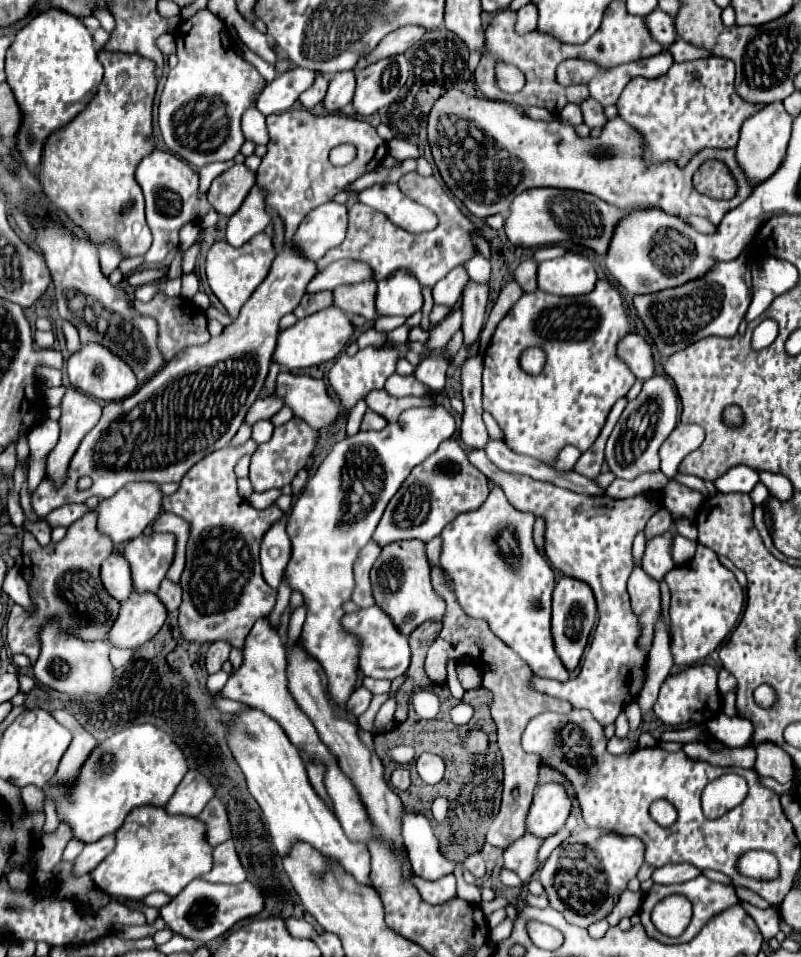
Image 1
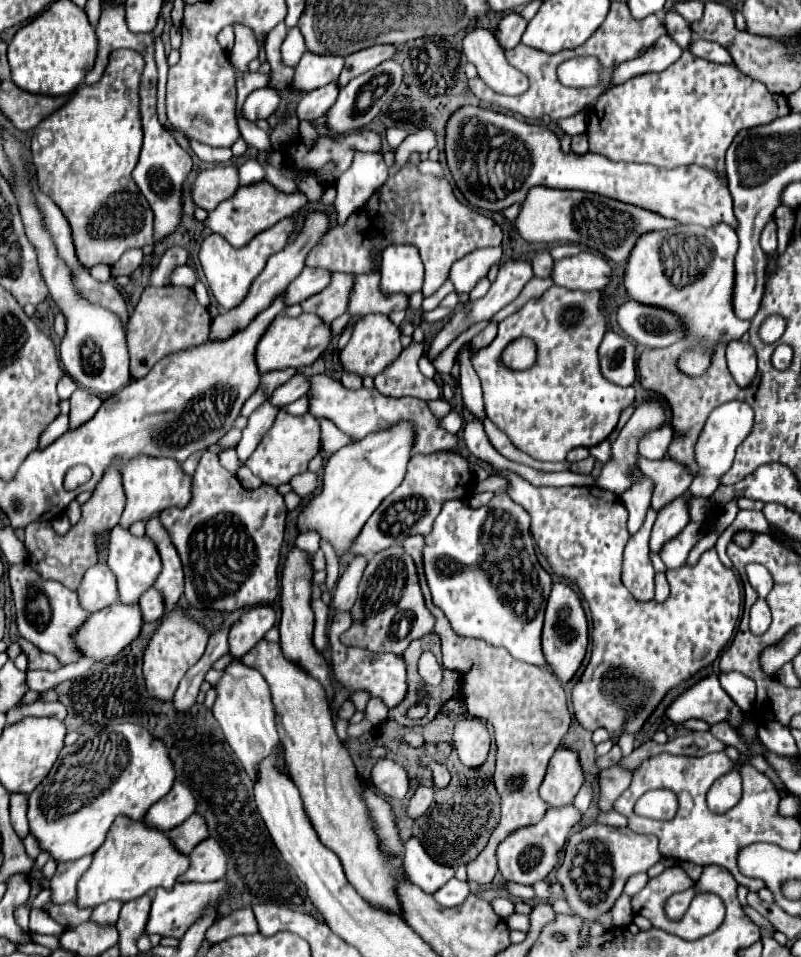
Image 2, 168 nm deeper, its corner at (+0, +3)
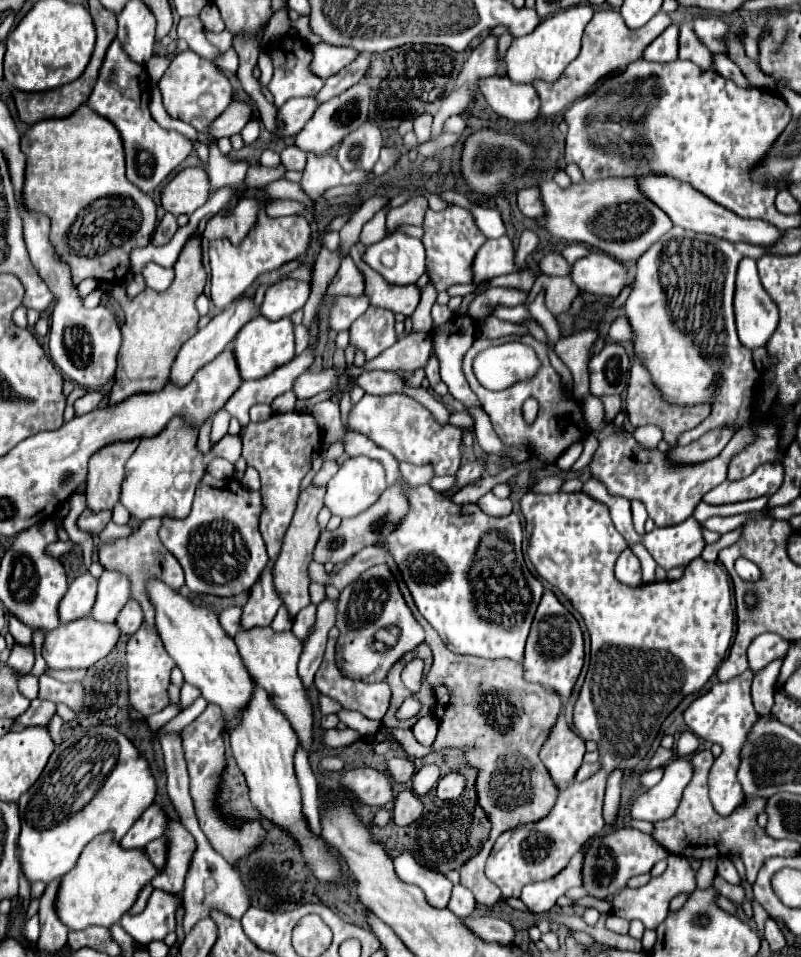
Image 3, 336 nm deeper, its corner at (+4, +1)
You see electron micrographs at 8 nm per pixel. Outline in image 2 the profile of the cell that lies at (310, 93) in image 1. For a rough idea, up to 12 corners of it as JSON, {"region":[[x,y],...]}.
{"region":[[307,50],[295,68],[301,92],[335,82],[345,58]]}

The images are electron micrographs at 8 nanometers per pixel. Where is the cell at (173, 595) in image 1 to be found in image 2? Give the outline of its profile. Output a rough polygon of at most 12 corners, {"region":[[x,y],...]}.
{"region":[[155,588],[141,594],[143,622],[157,622],[165,612]]}

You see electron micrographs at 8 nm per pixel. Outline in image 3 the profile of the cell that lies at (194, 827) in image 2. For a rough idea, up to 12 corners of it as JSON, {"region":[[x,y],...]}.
{"region":[[167,838],[149,842],[145,852],[157,868],[167,864]]}

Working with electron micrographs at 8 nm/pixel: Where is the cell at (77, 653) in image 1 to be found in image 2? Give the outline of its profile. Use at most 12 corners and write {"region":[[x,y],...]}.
{"region":[[9,568],[19,634],[63,664],[87,620],[77,592]]}

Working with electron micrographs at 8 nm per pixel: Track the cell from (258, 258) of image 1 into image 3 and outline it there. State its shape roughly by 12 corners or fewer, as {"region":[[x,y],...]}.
{"region":[[305,216],[261,218],[231,246],[209,242],[211,302],[227,308],[257,276],[307,252]]}

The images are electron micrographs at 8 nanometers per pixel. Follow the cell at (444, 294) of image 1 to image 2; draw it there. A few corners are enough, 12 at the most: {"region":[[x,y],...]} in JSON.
{"region":[[501,246],[473,250],[453,264],[449,280],[471,292],[501,262]]}

